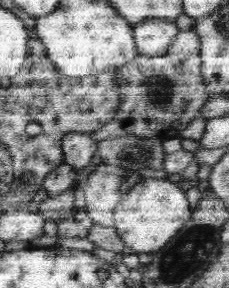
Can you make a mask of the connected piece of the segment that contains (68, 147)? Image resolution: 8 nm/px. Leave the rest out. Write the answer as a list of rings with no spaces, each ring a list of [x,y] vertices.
[[[68,133],[64,136],[61,145],[65,156],[63,162],[73,166],[77,170],[81,170],[90,165],[90,163],[93,162],[93,158],[96,156],[97,143],[88,133]]]

